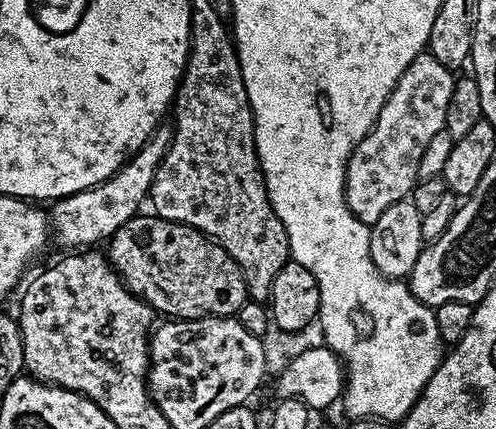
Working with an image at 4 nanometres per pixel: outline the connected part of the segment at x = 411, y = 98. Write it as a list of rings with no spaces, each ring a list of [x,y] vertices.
[[[429,52],[418,54],[405,68],[401,80],[393,88],[385,108],[377,116],[373,128],[357,144],[347,161],[347,179],[343,194],[349,208],[357,220],[369,228],[385,208],[406,199],[414,190],[419,178],[421,156],[429,148],[429,140],[444,130],[445,112],[448,111],[449,98],[453,94],[456,75],[441,60]]]

